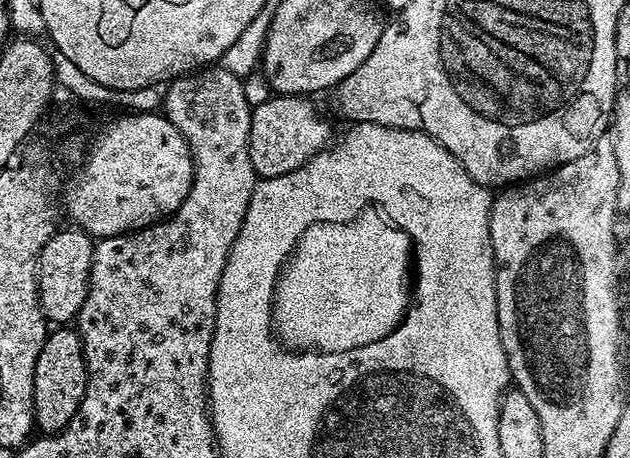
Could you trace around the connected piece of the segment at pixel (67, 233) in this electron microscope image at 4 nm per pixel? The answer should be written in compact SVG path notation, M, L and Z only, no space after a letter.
M77 227L59 228L38 256L38 298L47 322L62 327L73 322L88 295L95 238Z

